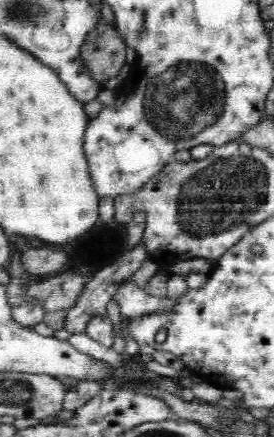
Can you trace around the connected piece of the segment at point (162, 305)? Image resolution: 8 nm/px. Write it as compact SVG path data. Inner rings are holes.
M123 281L117 291L113 298L120 306L121 315L131 320L157 314L174 314L178 306L169 297L159 299L147 296L143 290L135 288L131 281Z

